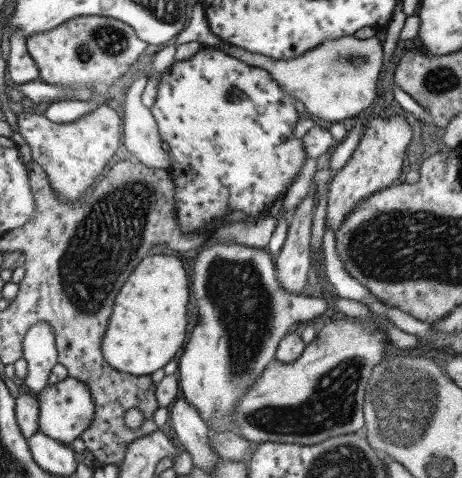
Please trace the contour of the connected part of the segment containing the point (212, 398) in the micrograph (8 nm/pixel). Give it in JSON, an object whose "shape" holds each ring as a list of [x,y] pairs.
{"shape":[[[216,242],[208,248],[199,249],[193,258],[193,270],[189,278],[190,294],[195,298],[198,321],[189,334],[189,339],[179,356],[176,371],[179,372],[179,388],[189,405],[197,409],[199,417],[207,425],[207,430],[227,431],[231,424],[231,411],[235,401],[251,387],[259,377],[263,367],[275,359],[275,347],[287,330],[305,320],[316,320],[325,309],[329,308],[336,316],[367,318],[372,316],[365,304],[356,300],[341,298],[310,297],[283,292],[275,278],[274,261],[266,249],[255,249],[241,244]]]}

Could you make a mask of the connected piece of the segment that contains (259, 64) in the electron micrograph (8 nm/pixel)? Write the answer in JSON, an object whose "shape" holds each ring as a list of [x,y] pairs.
{"shape":[[[353,35],[341,36],[337,39],[325,39],[302,55],[289,59],[272,59],[228,43],[214,48],[221,49],[223,53],[242,60],[247,65],[266,70],[285,93],[303,104],[304,110],[309,114],[317,116],[320,122],[326,120],[334,123],[362,115],[373,102],[375,86],[380,76],[382,43],[381,35],[365,39],[357,39]]]}

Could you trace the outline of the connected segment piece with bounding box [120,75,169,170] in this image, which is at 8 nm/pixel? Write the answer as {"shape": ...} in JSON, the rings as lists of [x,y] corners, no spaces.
{"shape":[[[136,75],[125,93],[121,116],[121,147],[132,160],[139,161],[149,168],[169,167],[169,155],[161,149],[161,137],[151,111],[143,106],[140,94],[146,78]]]}

